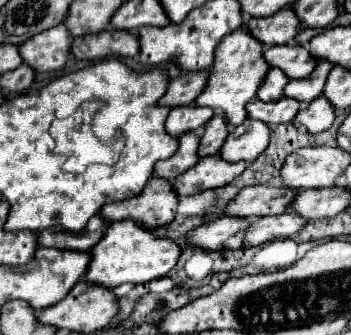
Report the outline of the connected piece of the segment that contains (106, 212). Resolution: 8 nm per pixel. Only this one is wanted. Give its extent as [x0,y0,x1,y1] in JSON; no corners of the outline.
[100,179,178,229]

